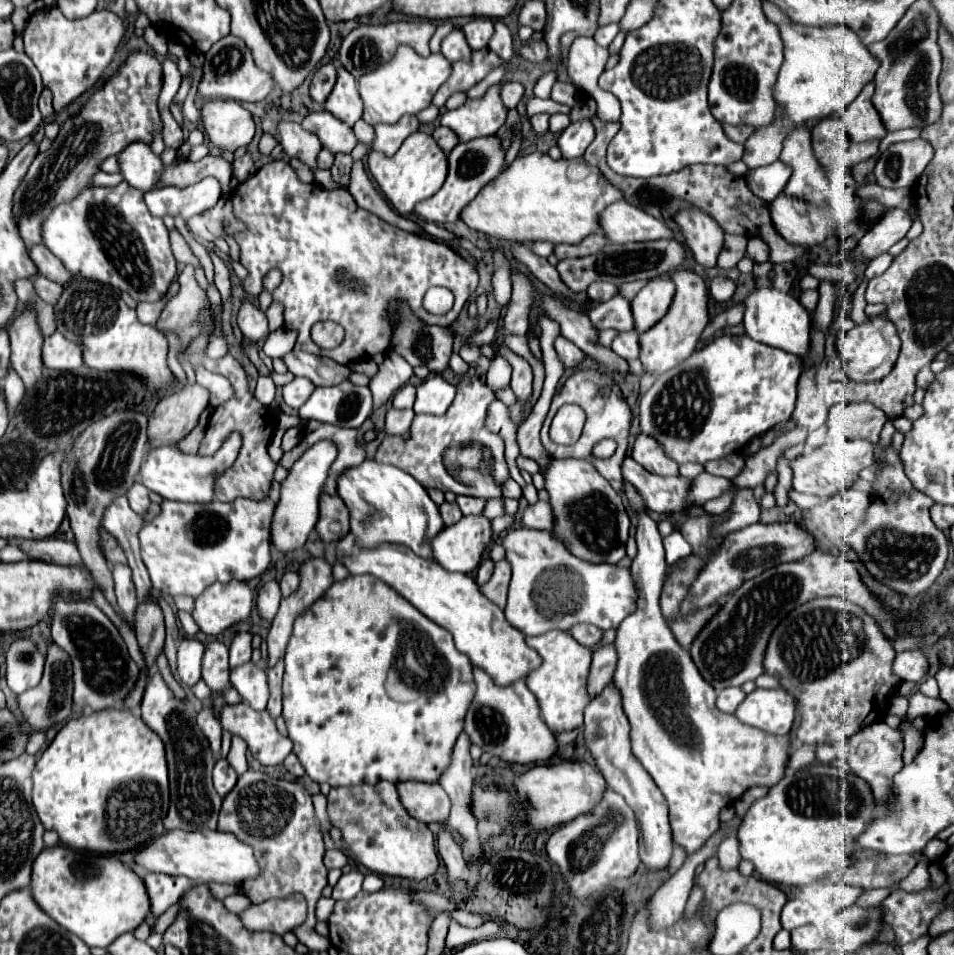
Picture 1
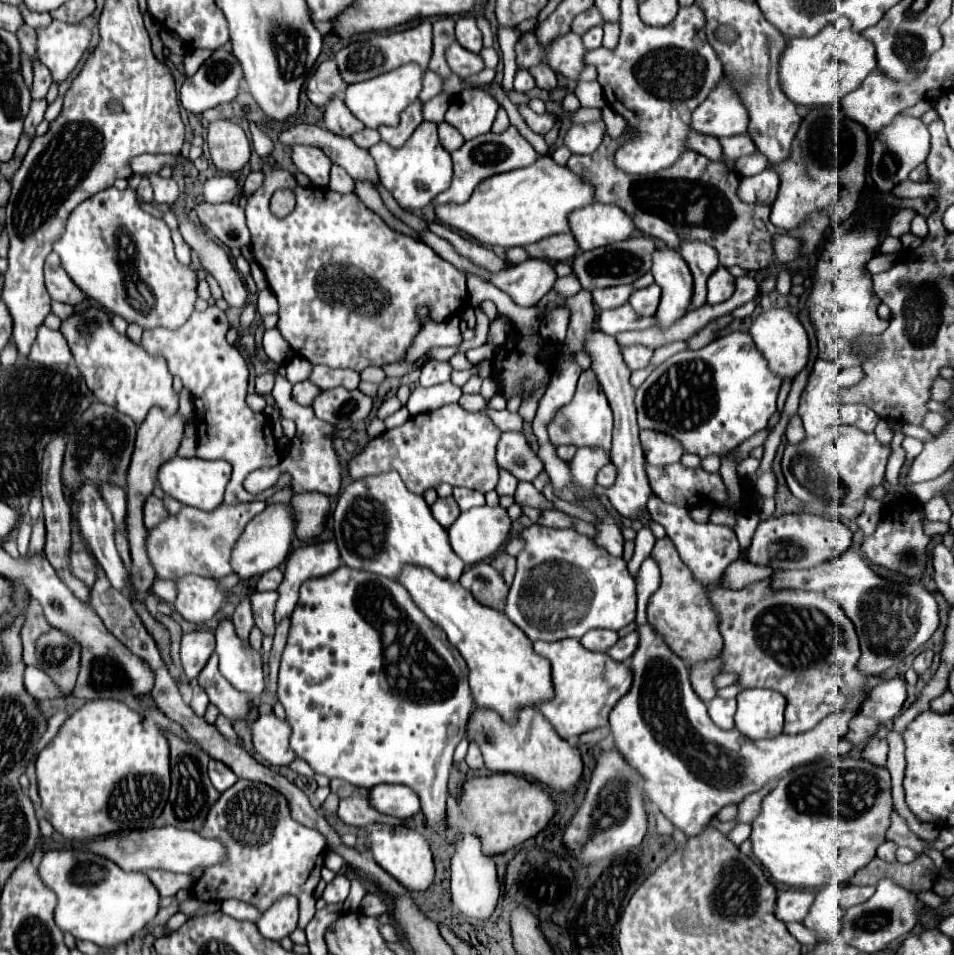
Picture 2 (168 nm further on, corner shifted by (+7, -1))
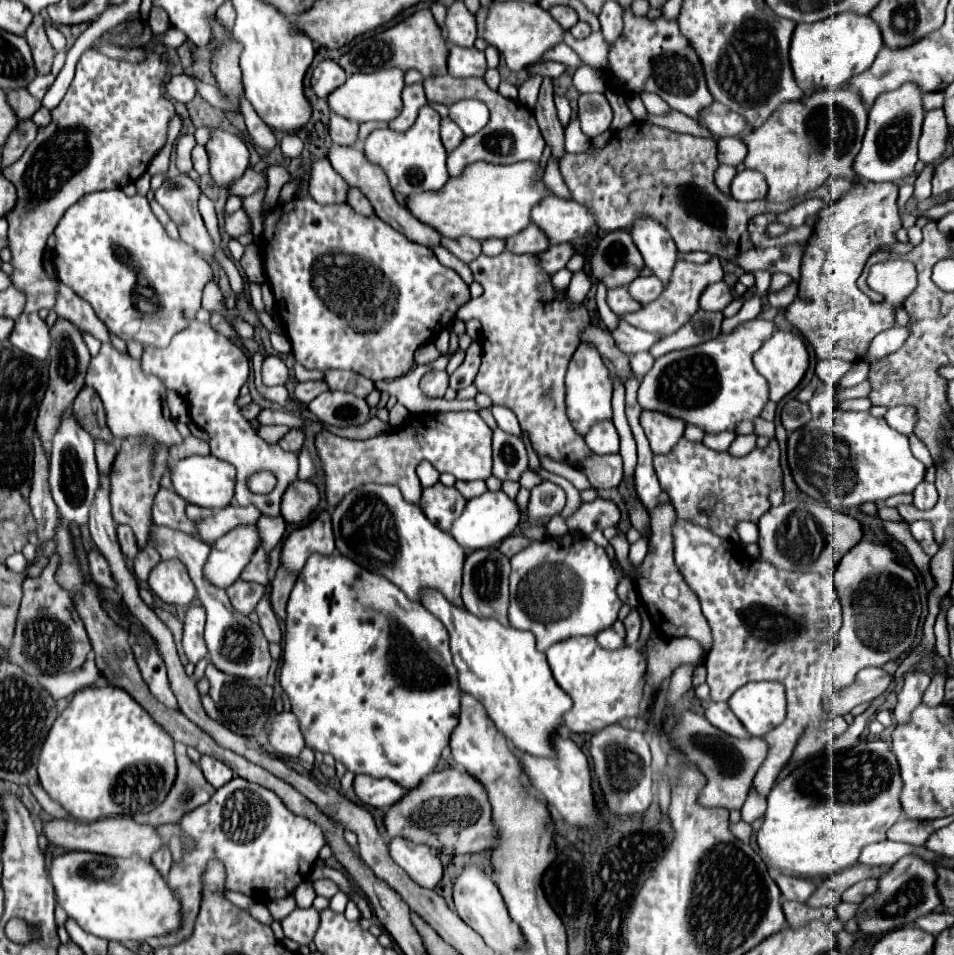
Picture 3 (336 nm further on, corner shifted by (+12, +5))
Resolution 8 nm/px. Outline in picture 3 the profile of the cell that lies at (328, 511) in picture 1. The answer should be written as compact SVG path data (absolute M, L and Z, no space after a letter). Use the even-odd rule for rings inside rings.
M294 480L282 496L282 516L290 524L302 524L318 506L320 494L312 482Z

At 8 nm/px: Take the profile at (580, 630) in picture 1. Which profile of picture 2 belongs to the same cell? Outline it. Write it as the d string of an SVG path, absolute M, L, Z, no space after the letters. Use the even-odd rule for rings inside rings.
M591 630L585 634L585 638L581 638L581 644L595 652L607 652L609 646L613 646L613 642L617 640L619 636L613 630Z

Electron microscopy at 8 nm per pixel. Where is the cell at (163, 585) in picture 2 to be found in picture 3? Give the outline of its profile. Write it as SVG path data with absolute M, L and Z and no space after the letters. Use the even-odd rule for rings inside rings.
M148 546L144 552L140 552L134 560L134 572L140 580L148 580L150 572L156 568L156 564L160 562L160 554L156 552L154 546Z

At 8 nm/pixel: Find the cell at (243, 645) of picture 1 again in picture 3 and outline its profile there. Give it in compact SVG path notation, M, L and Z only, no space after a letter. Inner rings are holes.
M236 580L236 584L226 588L226 592L228 592L228 598L230 598L234 610L248 616L256 608L260 596L264 594L264 586L244 582L244 580Z

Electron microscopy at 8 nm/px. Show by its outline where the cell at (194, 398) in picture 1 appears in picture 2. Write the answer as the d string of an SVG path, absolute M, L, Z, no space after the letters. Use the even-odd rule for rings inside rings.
M153 408L145 422L139 426L137 430L137 440L135 440L135 450L133 450L133 458L127 470L127 510L129 510L129 518L125 518L125 526L129 526L129 544L131 544L131 558L133 558L133 566L131 566L131 584L133 590L137 594L137 598L141 602L145 602L145 592L151 590L153 584L153 566L149 566L149 558L145 554L145 538L147 538L147 528L143 524L143 514L141 514L141 506L145 504L145 498L151 496L153 488L157 486L157 470L161 468L161 462L173 458L177 454L177 448L181 444L183 438L183 420L179 416L179 412L171 418L167 418L159 408Z

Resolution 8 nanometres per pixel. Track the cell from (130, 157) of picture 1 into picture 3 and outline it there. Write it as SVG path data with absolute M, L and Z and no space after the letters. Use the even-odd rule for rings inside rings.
M180 174L176 178L164 180L164 184L156 192L156 200L168 212L168 216L176 222L180 238L186 244L190 244L198 254L216 262L216 256L214 256L216 244L208 234L196 206L198 194L200 194L198 184L190 176Z

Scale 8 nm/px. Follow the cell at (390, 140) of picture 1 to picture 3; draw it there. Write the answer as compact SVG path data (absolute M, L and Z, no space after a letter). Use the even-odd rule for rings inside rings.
M422 84L406 86L402 92L402 102L404 102L404 108L402 108L400 116L394 118L392 122L388 122L388 128L392 128L394 132L406 132L414 124L418 110L428 102Z

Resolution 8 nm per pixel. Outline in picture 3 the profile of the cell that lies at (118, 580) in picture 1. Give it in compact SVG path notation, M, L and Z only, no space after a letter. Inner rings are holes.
M70 410L64 414L62 424L54 436L54 448L50 458L50 492L52 498L62 514L62 518L70 524L76 524L80 528L88 526L90 506L96 498L96 492L100 488L100 476L96 470L94 460L94 440L88 438L88 432L84 432L76 420L72 420Z

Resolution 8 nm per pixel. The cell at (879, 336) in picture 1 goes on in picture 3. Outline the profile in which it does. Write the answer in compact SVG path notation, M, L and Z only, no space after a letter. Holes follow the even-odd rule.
M860 180L838 204L828 204L820 212L804 250L798 296L786 308L786 318L808 338L820 358L848 354L840 358L856 360L854 350L858 344L868 348L878 332L894 326L894 308L898 304L872 302L858 290L856 280L874 248L894 242L894 232L902 226L896 200L898 188L892 182L872 184Z

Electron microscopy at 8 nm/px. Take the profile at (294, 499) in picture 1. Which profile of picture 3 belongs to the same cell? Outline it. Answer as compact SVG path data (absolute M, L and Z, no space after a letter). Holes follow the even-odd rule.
M258 524L236 526L212 546L208 564L204 566L204 576L208 576L212 584L228 588L240 578L242 570L250 564L256 548L260 548Z

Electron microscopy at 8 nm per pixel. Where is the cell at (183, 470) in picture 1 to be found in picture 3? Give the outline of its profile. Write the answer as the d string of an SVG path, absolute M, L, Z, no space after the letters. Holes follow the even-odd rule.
M190 456L184 460L178 460L170 468L170 480L172 488L178 496L184 496L186 502L202 506L202 508L224 508L232 500L232 488L234 488L234 476L236 468L232 464L218 460L216 456Z

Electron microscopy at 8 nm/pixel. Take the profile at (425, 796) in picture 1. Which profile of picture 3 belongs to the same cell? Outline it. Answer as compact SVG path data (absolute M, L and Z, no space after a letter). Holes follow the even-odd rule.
M356 776L354 778L354 792L356 796L374 808L390 808L406 796L406 788L388 780L388 778L370 778L370 776Z

